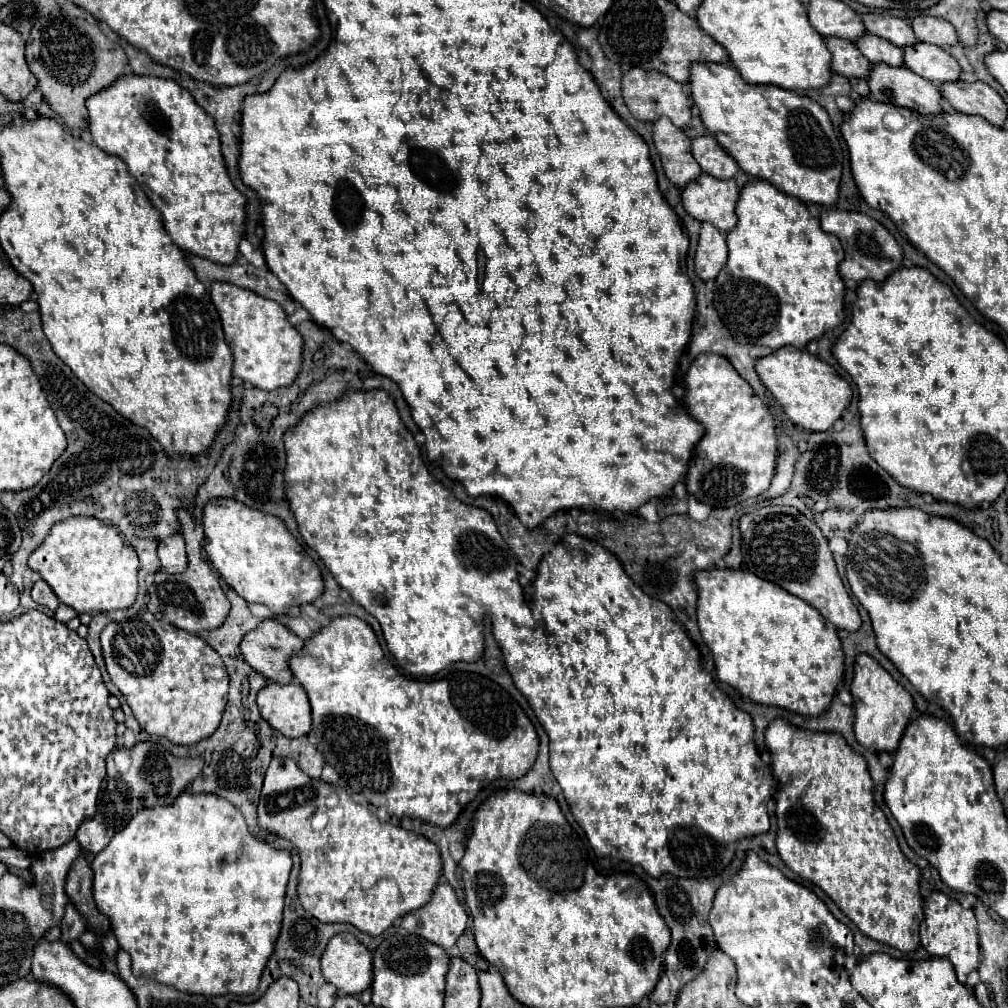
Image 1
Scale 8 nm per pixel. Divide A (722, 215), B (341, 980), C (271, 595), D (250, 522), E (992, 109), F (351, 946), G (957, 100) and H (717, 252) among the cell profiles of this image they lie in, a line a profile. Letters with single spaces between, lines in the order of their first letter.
A
B F
C D
E G
H

